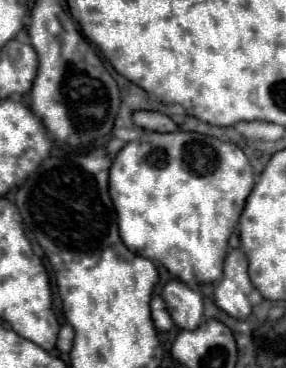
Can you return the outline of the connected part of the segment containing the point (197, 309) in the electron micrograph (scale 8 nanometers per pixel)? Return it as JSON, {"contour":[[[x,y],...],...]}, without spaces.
{"contour":[[[173,279],[163,289],[169,315],[179,329],[197,329],[203,323],[203,299],[185,283]]]}

